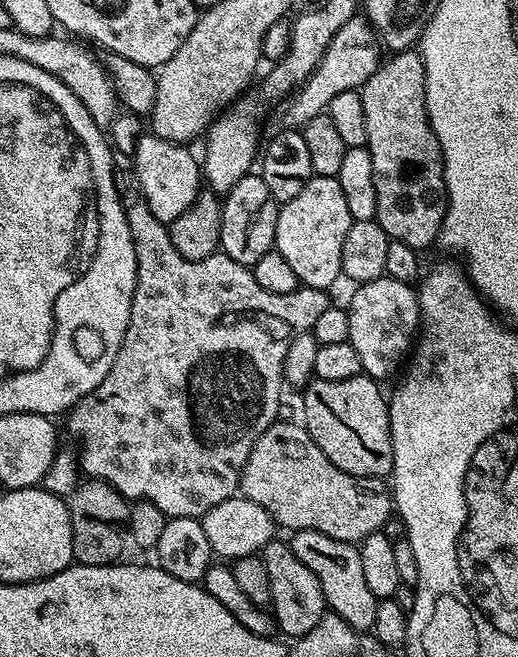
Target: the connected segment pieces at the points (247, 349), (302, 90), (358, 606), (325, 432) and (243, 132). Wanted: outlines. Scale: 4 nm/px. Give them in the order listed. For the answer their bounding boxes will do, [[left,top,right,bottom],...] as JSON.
[[67,167,330,518],[280,14,382,129],[290,530,378,632],[302,374,394,477],[202,100,262,194]]

